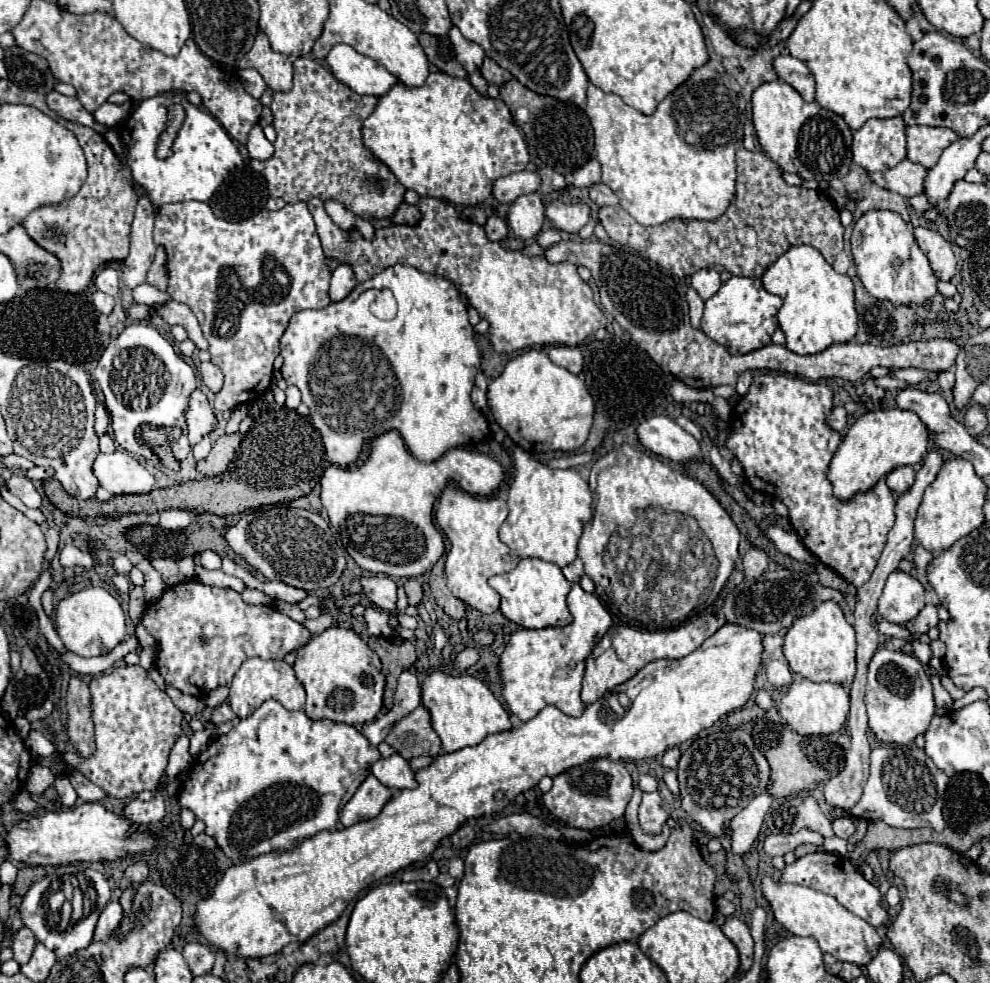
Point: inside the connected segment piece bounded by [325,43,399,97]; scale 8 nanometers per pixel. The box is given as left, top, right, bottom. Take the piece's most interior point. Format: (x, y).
(361, 74)

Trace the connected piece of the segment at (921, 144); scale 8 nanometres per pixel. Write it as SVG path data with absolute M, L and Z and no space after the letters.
M913 125L907 127L907 159L921 163L923 167L931 169L941 153L959 139L959 135L953 129L947 127L925 127L925 125Z

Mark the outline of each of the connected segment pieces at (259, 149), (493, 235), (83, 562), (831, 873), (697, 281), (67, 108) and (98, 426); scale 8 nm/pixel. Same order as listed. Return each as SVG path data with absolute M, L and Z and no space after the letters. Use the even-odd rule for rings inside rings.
M255 125L249 133L249 141L247 141L247 149L251 159L269 159L273 155L273 143L267 141L267 137L263 135L263 127Z
M499 215L489 217L487 223L483 225L483 229L485 229L489 241L501 241L501 239L507 237L507 225L505 225L505 221Z
M63 547L59 551L59 561L61 561L63 567L77 567L77 565L81 565L85 569L91 569L95 565L95 559L89 553L77 549L77 547Z
M817 851L817 853L809 853L801 859L797 859L791 865L785 865L785 869L781 871L779 883L795 883L795 885L803 885L803 887L811 887L815 891L833 895L847 911L851 911L853 915L865 919L869 925L873 927L881 927L889 921L889 911L881 905L883 897L879 893L877 887L873 887L861 873L859 867L853 865L851 859L829 853L829 851Z
M701 269L691 277L691 287L699 293L699 297L703 301L707 301L709 297L713 297L719 287L721 287L721 279L719 273L715 269Z
M53 91L53 93L47 95L47 105L49 105L57 115L61 115L61 117L67 119L67 121L75 121L75 123L87 125L87 127L95 129L95 131L101 133L101 135L107 133L107 127L101 125L101 123L97 123L95 117L93 117L89 111L83 109L83 105L79 103L77 97L65 97L65 95Z
M99 405L97 407L97 419L95 419L95 431L99 433L99 435L103 435L107 429L109 429L109 421L111 421L111 417L109 417L109 413L107 413L107 409L103 407L103 405Z

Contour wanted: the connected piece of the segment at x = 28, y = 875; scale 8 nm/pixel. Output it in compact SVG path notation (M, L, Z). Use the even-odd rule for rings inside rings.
M23 867L23 869L19 869L13 893L19 895L19 897L23 897L35 881L39 881L39 879L45 877L45 873L47 873L45 867Z

